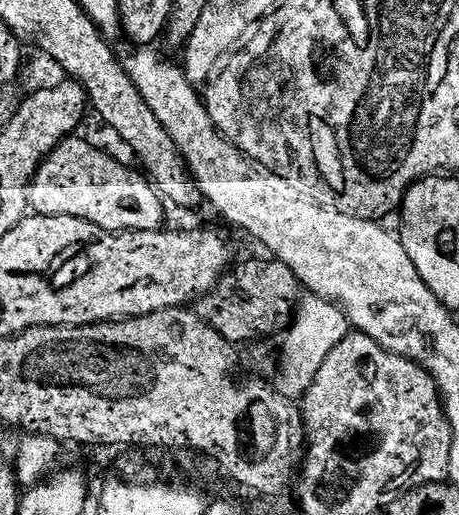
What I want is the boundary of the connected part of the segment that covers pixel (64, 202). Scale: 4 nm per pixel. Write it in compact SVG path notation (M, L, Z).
M80 138L62 140L40 164L28 188L31 210L37 215L78 217L107 231L161 230L165 226L166 203L147 174L119 163L114 156Z

